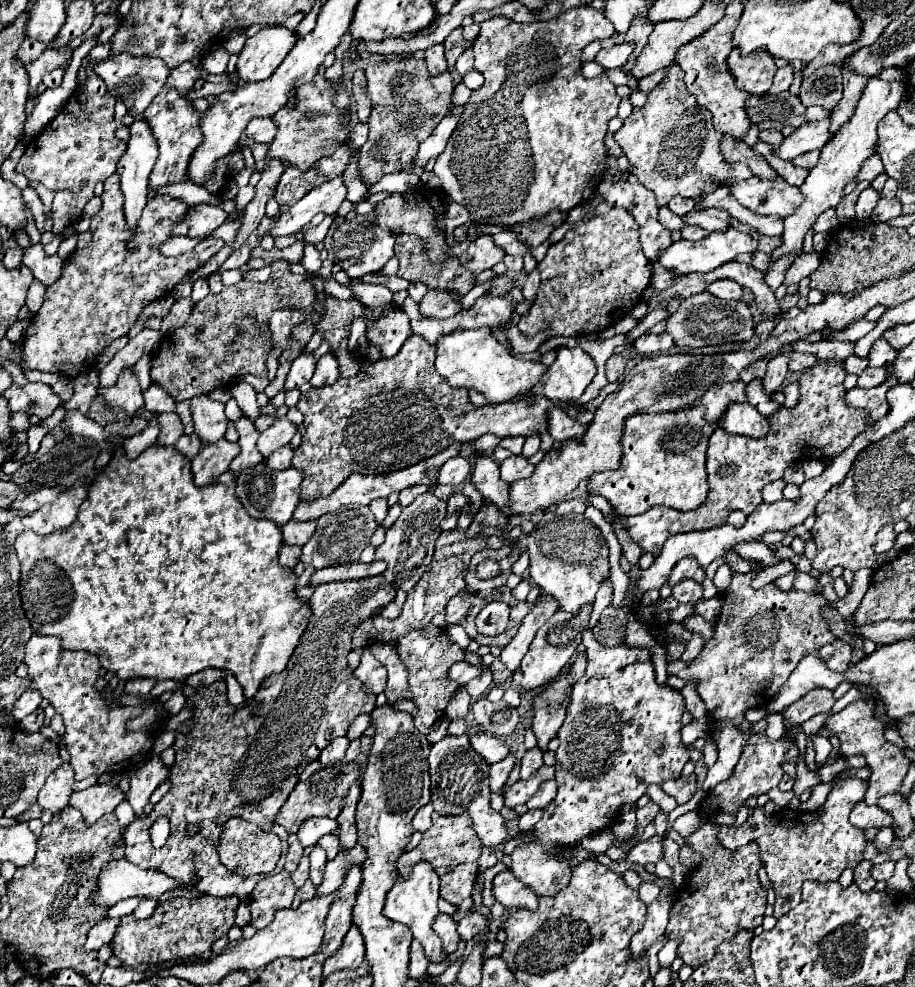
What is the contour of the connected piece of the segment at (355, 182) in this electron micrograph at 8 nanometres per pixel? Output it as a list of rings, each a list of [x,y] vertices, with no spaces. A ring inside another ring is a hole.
[[[347,143],[347,145],[351,149],[351,165],[343,173],[343,179],[345,179],[345,185],[347,185],[347,201],[359,203],[359,201],[367,199],[369,185],[365,185],[361,179],[357,179],[357,155],[355,155],[355,147],[351,143]]]

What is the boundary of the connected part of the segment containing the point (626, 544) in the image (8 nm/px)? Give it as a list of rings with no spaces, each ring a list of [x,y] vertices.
[[[613,527],[613,531],[615,531],[615,535],[617,535],[617,539],[619,539],[621,547],[623,547],[623,555],[629,559],[631,565],[637,565],[639,563],[639,557],[643,555],[643,549],[639,547],[639,543],[635,543],[629,537],[629,533],[627,533],[625,527]]]

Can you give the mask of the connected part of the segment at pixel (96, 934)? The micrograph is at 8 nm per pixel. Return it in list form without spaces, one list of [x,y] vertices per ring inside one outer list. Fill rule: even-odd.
[[[117,917],[117,919],[105,919],[103,923],[95,925],[91,929],[91,935],[87,935],[87,949],[97,951],[99,947],[111,943],[111,939],[115,937],[115,931],[117,931],[119,923],[121,923],[121,919]]]

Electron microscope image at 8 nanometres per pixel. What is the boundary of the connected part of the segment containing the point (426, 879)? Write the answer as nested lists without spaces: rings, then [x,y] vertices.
[[[417,863],[413,867],[413,873],[409,879],[403,879],[403,877],[397,877],[393,889],[389,891],[387,895],[387,901],[385,901],[385,909],[383,909],[383,915],[391,921],[397,921],[397,923],[403,923],[411,929],[413,937],[421,941],[423,945],[423,951],[427,955],[427,959],[431,959],[433,963],[441,963],[441,961],[447,961],[447,953],[443,951],[443,943],[441,939],[437,937],[437,933],[431,929],[433,925],[433,919],[437,917],[439,909],[437,909],[437,899],[439,899],[439,877],[435,875],[433,867],[429,863]]]

